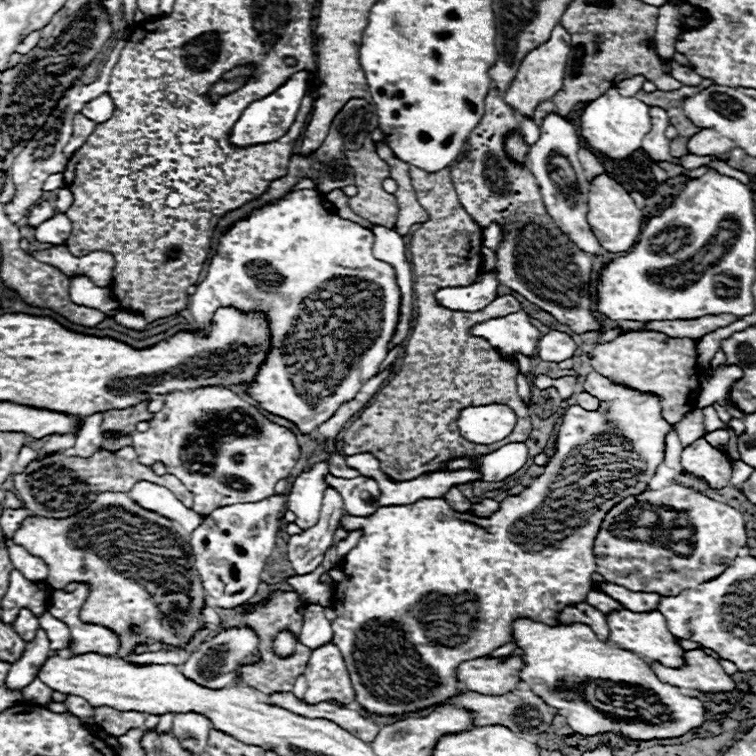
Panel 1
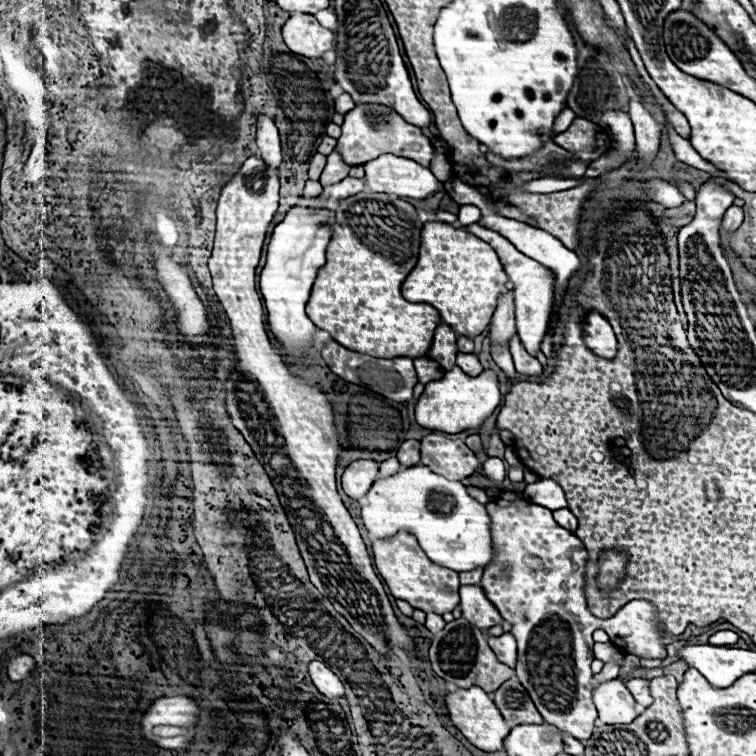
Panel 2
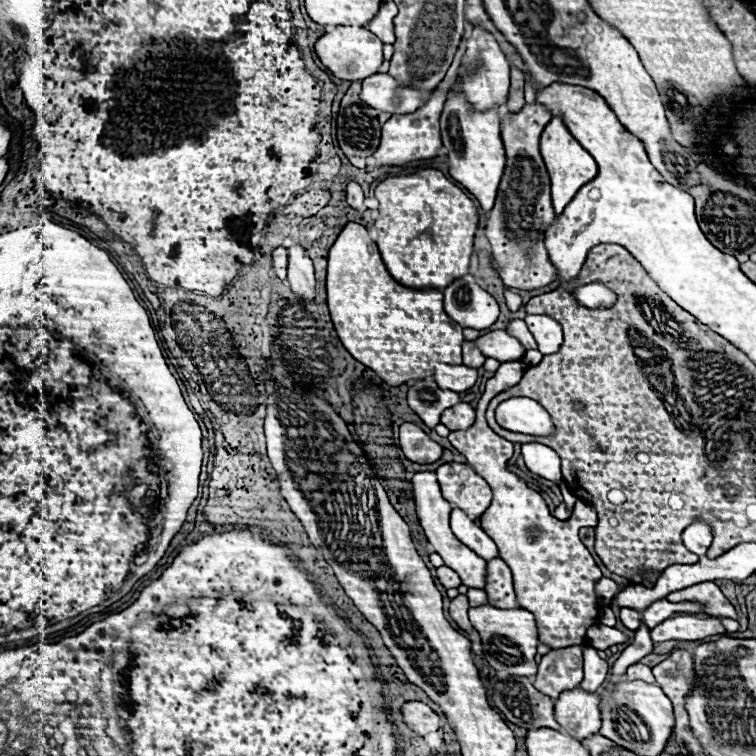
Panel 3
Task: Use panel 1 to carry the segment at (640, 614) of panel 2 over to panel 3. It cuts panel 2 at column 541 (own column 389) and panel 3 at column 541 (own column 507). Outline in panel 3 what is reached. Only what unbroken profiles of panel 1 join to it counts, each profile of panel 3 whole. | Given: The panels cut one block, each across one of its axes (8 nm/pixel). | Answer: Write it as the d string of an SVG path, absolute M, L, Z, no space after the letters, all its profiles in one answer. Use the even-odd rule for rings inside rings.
M520 360L502 362L494 376L486 382L486 390L478 400L476 422L468 430L450 432L448 440L460 454L468 458L468 464L490 484L494 492L492 504L480 518L480 526L482 530L486 530L486 534L492 536L500 550L500 558L512 570L518 606L534 614L538 624L538 638L552 650L588 642L588 648L584 652L584 680L580 682L580 688L596 692L608 676L608 662L598 656L598 650L606 650L614 644L622 644L628 640L624 632L612 626L596 624L600 606L596 602L594 584L602 578L602 572L579 538L580 528L597 526L596 508L592 504L588 506L584 500L578 498L573 514L567 521L554 518L542 496L530 490L526 482L520 480L516 474L506 470L508 460L512 458L512 442L500 438L486 424L484 418L488 402L504 388L518 384L524 374L524 368L526 364Z

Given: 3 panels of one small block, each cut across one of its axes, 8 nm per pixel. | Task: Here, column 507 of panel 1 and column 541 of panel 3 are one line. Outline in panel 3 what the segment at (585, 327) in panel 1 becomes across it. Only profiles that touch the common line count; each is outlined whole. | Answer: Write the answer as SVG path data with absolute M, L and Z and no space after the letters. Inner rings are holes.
M526 104L520 112L508 112L502 118L502 140L506 148L506 168L504 176L500 180L496 204L490 212L488 226L486 226L486 238L492 246L494 260L500 266L500 278L508 288L520 288L520 290L534 290L540 286L546 286L554 282L556 278L556 268L548 260L548 252L544 248L544 228L550 226L550 222L556 218L554 208L552 208L552 198L550 198L550 178L544 166L544 160L540 156L540 134L544 126L550 122L552 114L546 110L544 104Z

